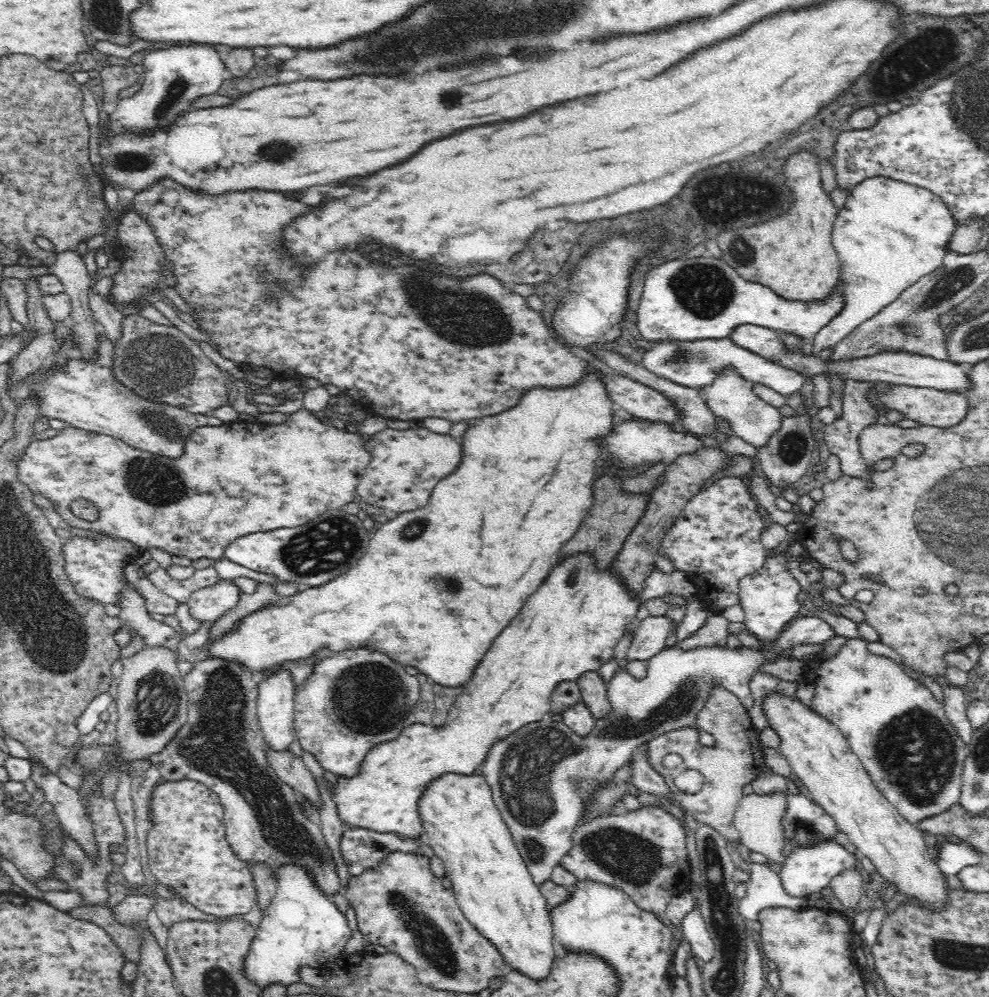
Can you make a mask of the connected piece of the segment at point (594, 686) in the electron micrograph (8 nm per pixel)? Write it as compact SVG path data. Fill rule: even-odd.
M592 671L578 678L581 702L586 703L597 719L604 718L612 713L612 706L608 698L608 683L602 679L598 671Z

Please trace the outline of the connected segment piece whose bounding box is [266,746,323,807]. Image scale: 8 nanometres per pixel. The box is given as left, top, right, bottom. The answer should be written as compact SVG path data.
M269 746L266 756L270 766L276 771L280 780L296 790L300 790L308 802L316 806L323 805L318 789L316 776L308 769L308 764L302 761L300 754L294 748L274 749Z

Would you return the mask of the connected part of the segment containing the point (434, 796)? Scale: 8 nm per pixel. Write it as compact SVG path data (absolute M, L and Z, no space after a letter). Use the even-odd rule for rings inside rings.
M442 774L425 787L418 802L426 844L435 850L438 860L446 865L446 877L452 882L452 891L456 893L456 899L468 920L474 924L474 928L478 928L494 942L494 949L499 952L505 964L533 980L548 978L553 970L553 962L557 959L553 952L550 908L539 886L536 886L524 857L518 851L516 841L509 832L509 826L505 824L484 777L475 774Z

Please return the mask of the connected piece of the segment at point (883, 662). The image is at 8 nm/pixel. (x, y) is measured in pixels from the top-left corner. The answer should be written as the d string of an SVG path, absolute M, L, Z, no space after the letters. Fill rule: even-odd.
M848 640L848 646L836 662L812 668L810 676L814 678L814 688L817 688L817 697L810 709L830 719L833 726L838 727L848 737L852 751L862 760L866 772L874 779L874 785L904 818L918 826L926 818L940 816L950 808L960 805L964 786L964 764L972 757L973 752L948 719L945 706L929 689L911 678L898 662L872 655L866 641Z

